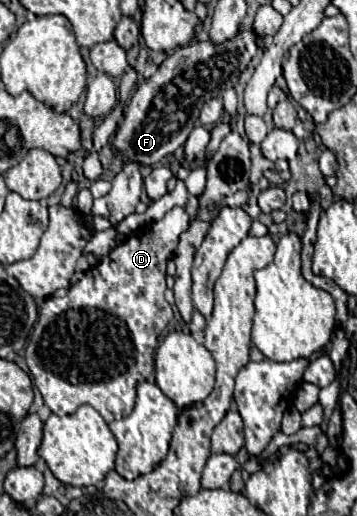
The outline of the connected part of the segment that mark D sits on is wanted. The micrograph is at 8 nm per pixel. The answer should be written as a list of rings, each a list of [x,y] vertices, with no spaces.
[[[173,207],[163,219],[143,225],[101,257],[65,297],[45,299],[25,349],[25,361],[45,405],[55,415],[69,415],[79,405],[91,405],[111,423],[115,419],[109,409],[111,397],[123,403],[121,415],[131,413],[137,383],[153,375],[157,337],[173,319],[171,305],[163,297],[167,261],[173,259],[179,235],[187,229],[185,207]]]

